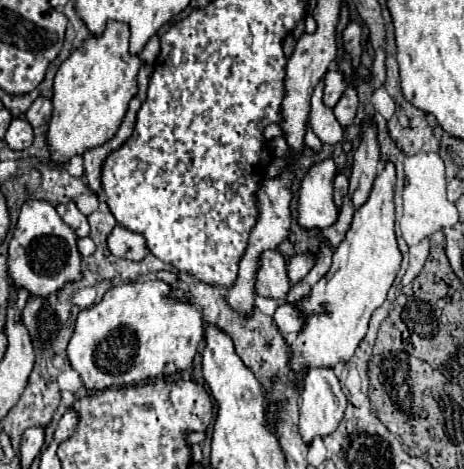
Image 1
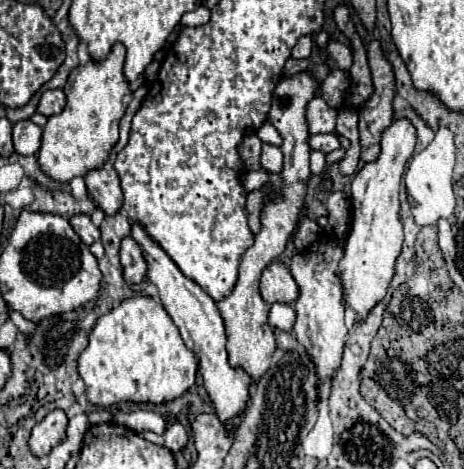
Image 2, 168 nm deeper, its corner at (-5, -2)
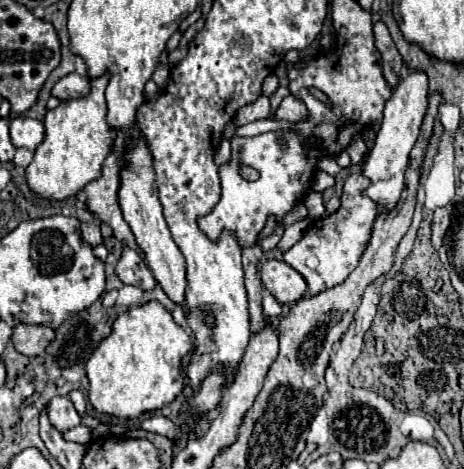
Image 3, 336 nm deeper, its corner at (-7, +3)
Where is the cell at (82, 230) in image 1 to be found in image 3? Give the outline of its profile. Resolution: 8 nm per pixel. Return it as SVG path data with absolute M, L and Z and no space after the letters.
M80 223L80 229L82 229L82 239L86 243L90 243L92 247L100 245L102 243L102 235L100 235L100 227L96 223Z

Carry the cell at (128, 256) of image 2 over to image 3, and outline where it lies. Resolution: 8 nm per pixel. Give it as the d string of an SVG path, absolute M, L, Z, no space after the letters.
M124 247L122 257L116 265L116 275L120 277L120 281L124 285L136 285L144 291L154 289L154 285L156 285L154 275L148 269L148 265L144 263L142 255L138 251L134 251L132 247Z

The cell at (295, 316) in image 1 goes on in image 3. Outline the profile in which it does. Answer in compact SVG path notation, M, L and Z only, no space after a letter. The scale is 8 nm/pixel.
M266 295L266 297L264 297L262 307L264 307L264 313L270 315L270 317L278 317L278 315L282 315L282 305L280 305L272 295Z

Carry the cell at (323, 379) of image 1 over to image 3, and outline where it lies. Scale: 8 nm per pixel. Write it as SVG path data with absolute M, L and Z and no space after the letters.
M352 173L344 183L340 209L328 217L316 219L304 237L294 247L284 251L284 261L306 279L308 295L316 295L324 289L340 285L340 281L344 281L358 265L358 259L368 245L372 223L378 215L376 203L362 195L364 187L368 187L368 179L362 177L362 173Z

